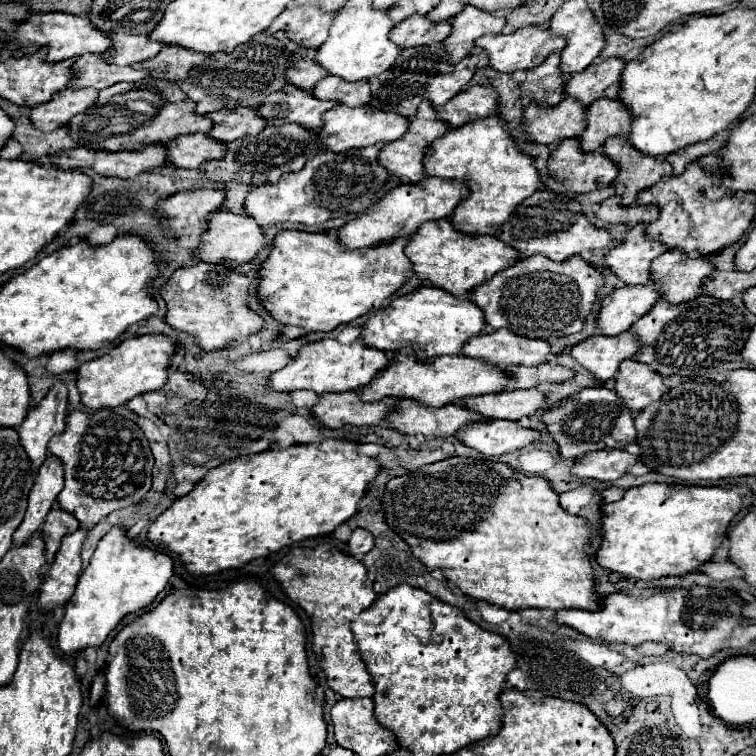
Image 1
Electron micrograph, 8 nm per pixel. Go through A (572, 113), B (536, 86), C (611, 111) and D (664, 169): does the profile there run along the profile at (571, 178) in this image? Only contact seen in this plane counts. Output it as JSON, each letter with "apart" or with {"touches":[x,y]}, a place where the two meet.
{"A":{"touches":[565,138]},"B":"apart","C":{"touches":[584,149]},"D":{"touches":[613,161]}}

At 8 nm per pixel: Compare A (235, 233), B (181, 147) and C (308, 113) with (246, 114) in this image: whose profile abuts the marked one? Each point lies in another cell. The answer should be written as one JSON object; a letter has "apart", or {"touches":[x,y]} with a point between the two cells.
{"A":"apart","B":{"touches":[215,138]},"C":{"touches":[262,117]}}

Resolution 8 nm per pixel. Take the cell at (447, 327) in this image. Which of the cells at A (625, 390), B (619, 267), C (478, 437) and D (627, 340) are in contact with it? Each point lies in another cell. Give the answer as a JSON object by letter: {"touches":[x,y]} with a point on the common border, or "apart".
{"A":"apart","B":"apart","C":"apart","D":"apart"}

